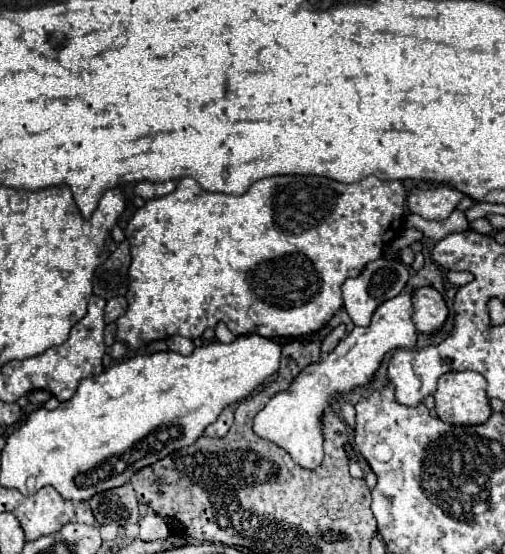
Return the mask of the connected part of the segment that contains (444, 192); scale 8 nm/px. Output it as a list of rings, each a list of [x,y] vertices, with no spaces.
[[[438,185],[434,189],[414,189],[408,195],[408,209],[424,219],[448,219],[456,209],[464,193],[460,193],[454,185]]]

